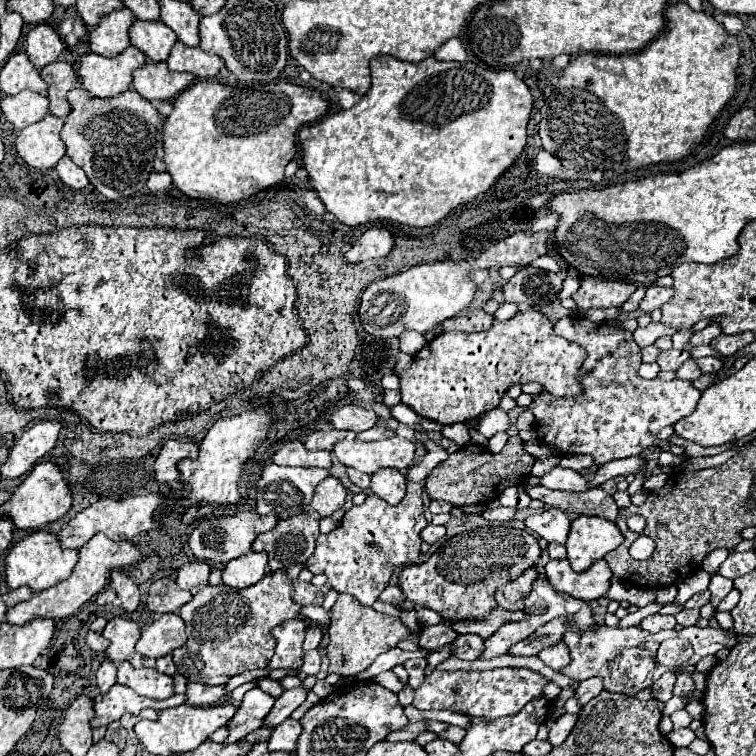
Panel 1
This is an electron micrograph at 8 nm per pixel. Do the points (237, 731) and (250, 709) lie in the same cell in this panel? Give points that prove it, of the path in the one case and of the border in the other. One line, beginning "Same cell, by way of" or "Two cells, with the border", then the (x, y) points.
Same cell, by way of (248, 723)

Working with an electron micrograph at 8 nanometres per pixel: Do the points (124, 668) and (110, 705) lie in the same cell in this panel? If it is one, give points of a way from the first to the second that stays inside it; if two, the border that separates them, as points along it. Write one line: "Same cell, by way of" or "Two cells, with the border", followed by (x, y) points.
Two cells, with the border (117, 682), (120, 685), (131, 687), (138, 695), (151, 700), (166, 700), (174, 694)

